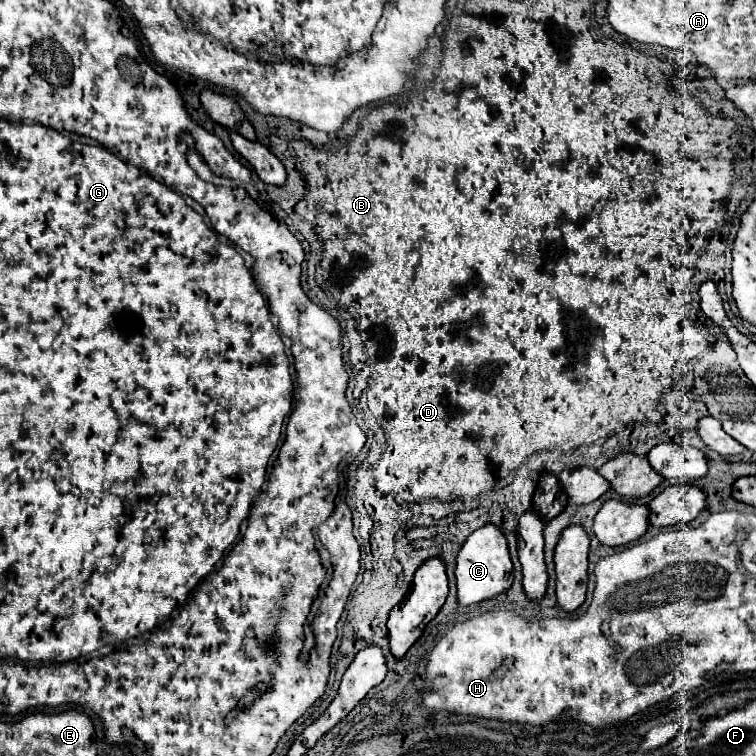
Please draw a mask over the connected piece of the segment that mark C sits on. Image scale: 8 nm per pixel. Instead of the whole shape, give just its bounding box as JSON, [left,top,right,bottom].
[455,524,513,606]

